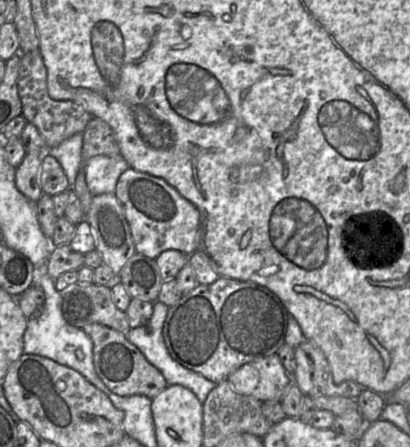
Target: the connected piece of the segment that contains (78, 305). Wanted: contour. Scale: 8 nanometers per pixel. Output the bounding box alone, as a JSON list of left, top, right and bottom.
[60,282,131,336]

